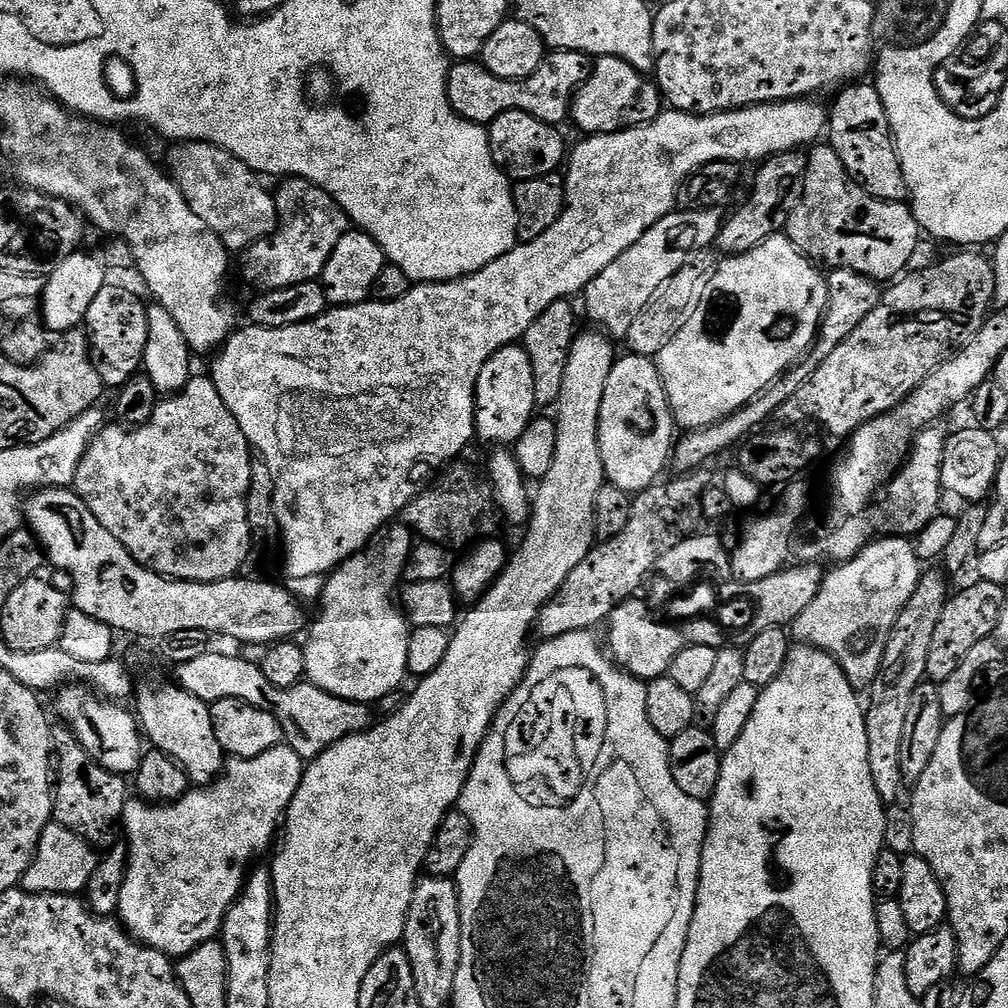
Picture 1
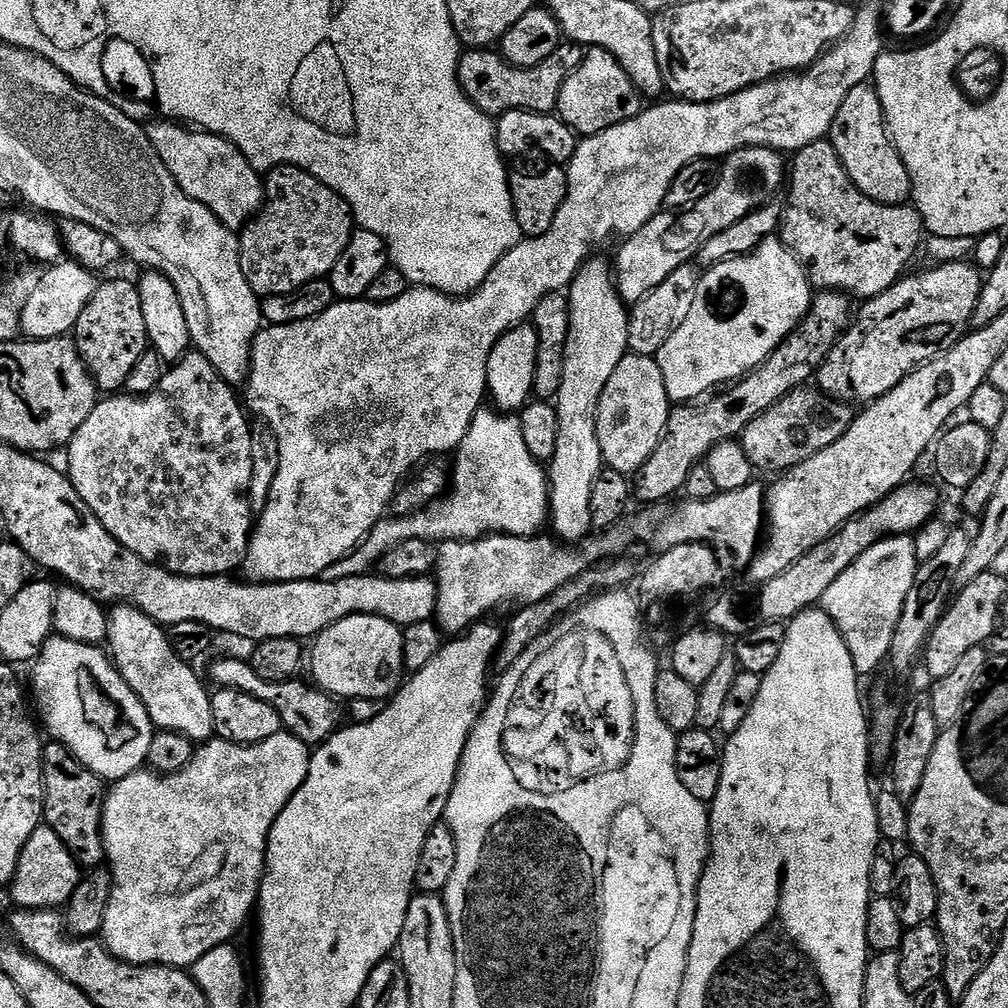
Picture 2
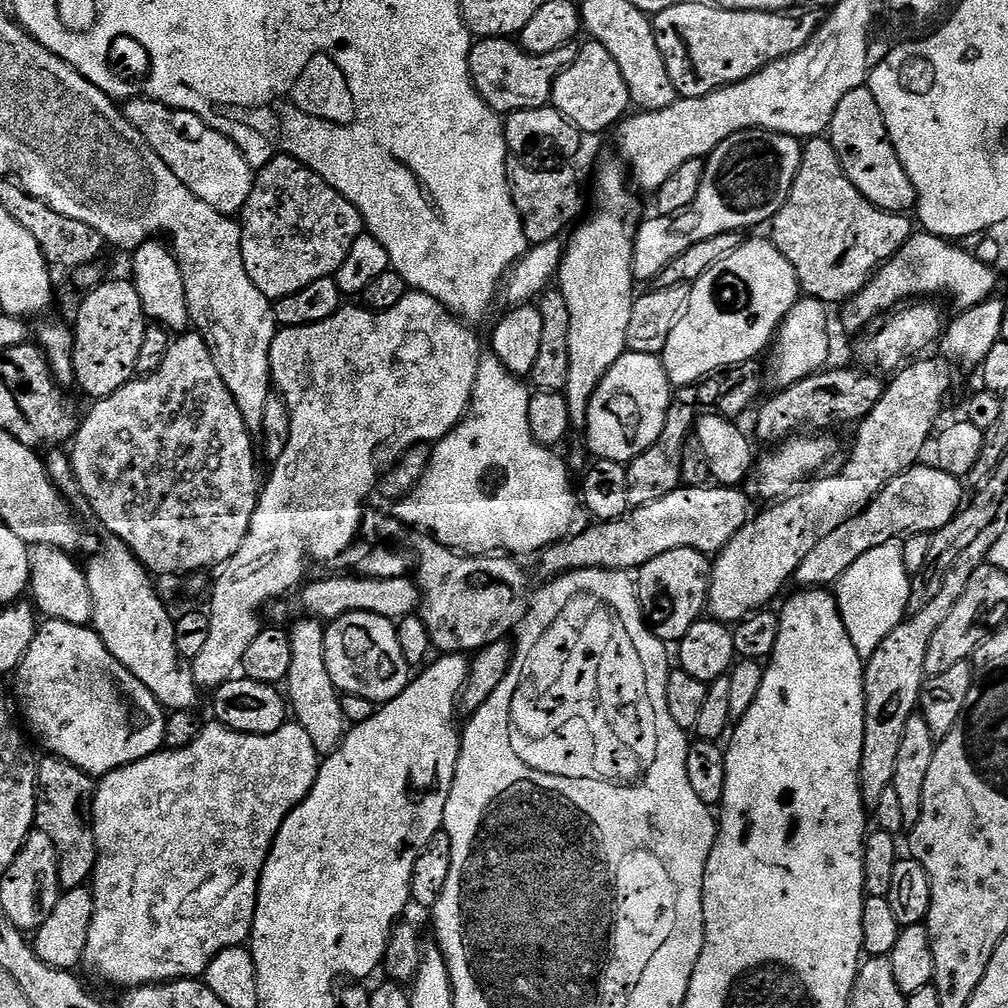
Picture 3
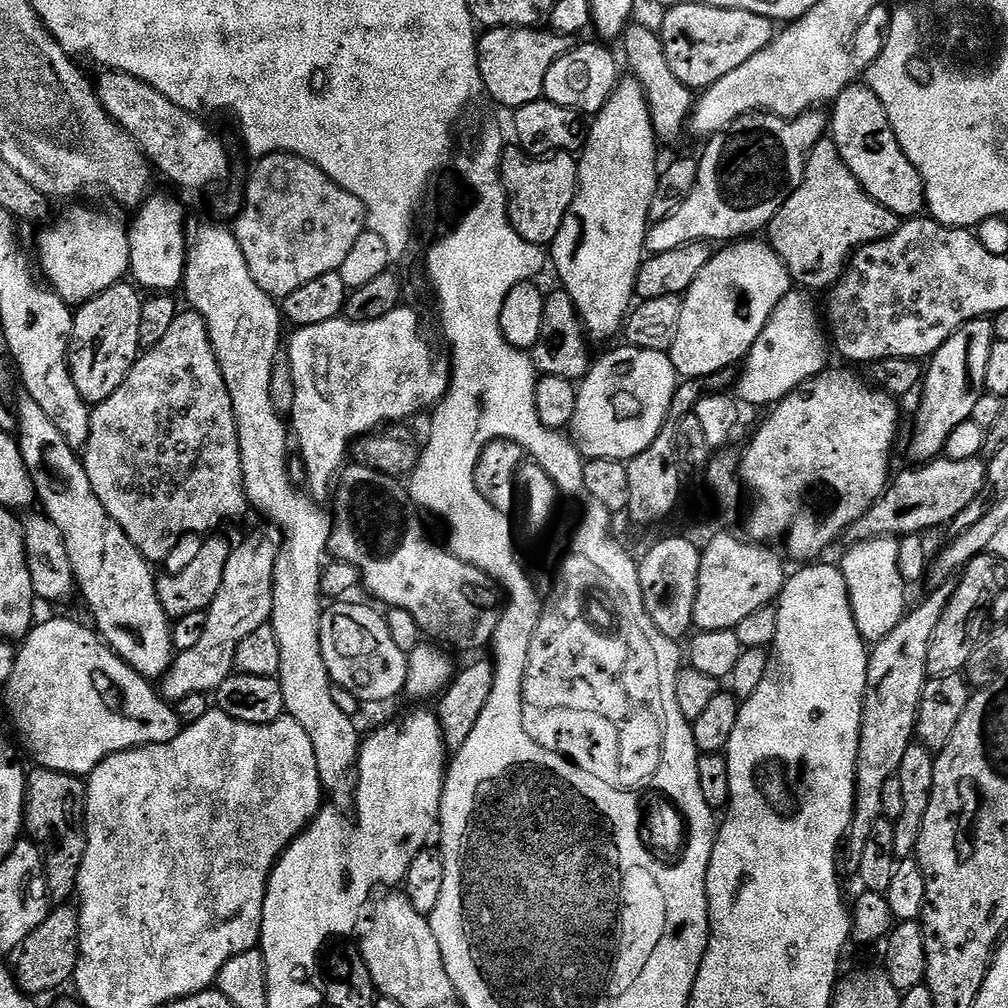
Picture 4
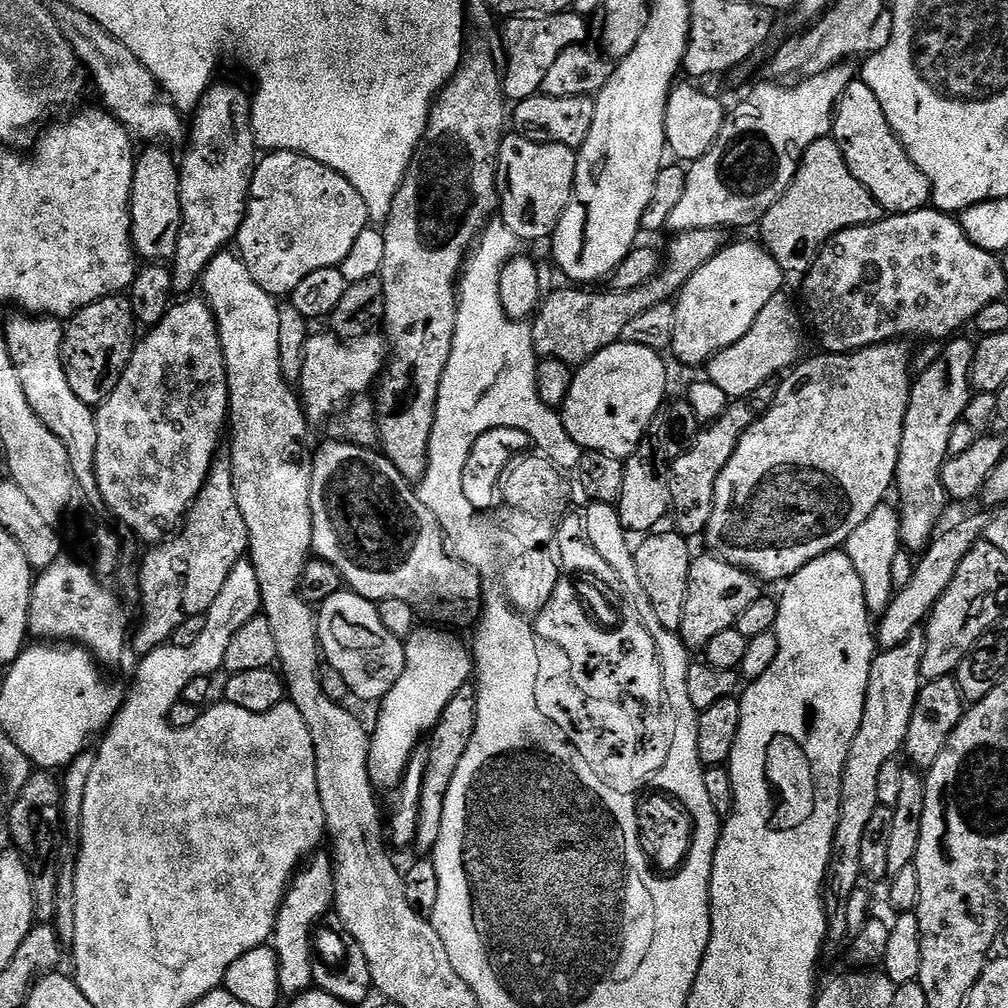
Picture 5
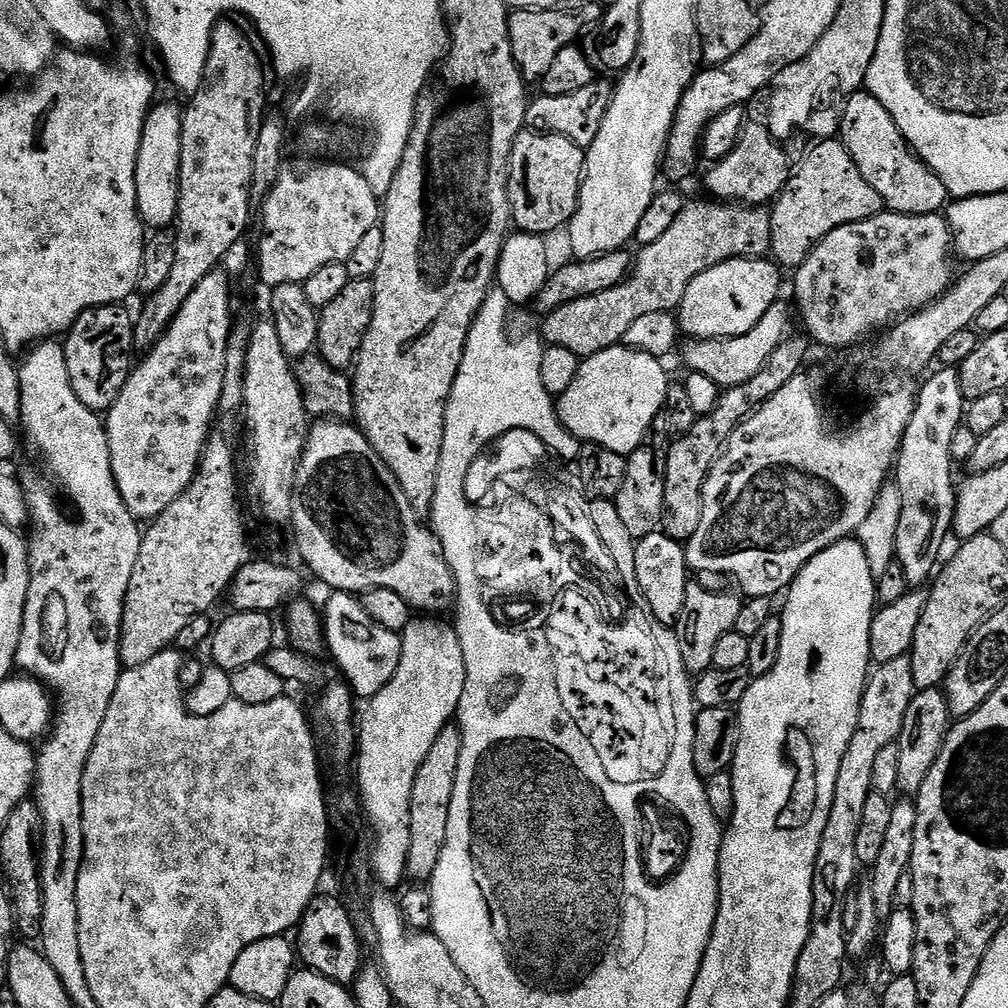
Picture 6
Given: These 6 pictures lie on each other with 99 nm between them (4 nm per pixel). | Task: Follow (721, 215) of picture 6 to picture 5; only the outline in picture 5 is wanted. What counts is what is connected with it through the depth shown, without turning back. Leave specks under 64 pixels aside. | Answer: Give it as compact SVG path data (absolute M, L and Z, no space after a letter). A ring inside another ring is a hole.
M718 228L692 229L689 232L675 233L668 244L668 256L666 252L666 263L660 275L646 282L646 286L640 286L638 290L596 292L600 290L585 290L580 286L567 286L568 288L560 288L557 292L550 293L549 296L547 293L541 299L540 306L536 309L536 315L530 324L537 357L540 360L557 360L569 366L584 364L594 354L598 354L599 351L619 341L623 337L626 326L633 318L638 318L638 314L646 314L646 310L654 310L654 306L669 303L673 298L679 296L686 282L690 282L690 278L698 274L698 270L702 270L702 266L706 266L706 262L710 262L710 258L714 258L719 254L721 248L725 247L726 239L724 240L723 235L725 233Z

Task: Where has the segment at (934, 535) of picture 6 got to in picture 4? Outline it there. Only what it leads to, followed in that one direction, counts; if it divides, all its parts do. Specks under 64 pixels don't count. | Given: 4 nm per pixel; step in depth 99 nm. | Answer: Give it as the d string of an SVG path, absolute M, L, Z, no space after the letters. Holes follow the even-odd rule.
M992 320L966 322L935 352L926 364L922 387L919 389L920 409L916 412L916 425L912 428L912 441L908 444L908 456L917 465L935 460L943 453L954 426L962 426L972 418L972 411L982 394L986 362L994 343Z

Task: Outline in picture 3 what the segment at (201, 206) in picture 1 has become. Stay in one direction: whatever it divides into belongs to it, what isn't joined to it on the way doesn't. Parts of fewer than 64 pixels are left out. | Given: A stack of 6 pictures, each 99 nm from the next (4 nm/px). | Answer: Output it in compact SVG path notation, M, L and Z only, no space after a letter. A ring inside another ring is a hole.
M133 98L123 105L122 111L125 118L142 134L142 138L146 138L154 154L158 154L158 158L162 158L162 162L166 162L166 166L174 170L178 182L182 182L182 186L186 186L190 194L202 198L206 206L214 206L214 210L218 210L223 216L235 217L243 212L246 198L250 198L254 170L246 162L242 150L238 150L238 146L234 146L230 138L206 126L206 122L202 122L202 118L198 118L193 112L181 112L179 108L166 106L161 100Z

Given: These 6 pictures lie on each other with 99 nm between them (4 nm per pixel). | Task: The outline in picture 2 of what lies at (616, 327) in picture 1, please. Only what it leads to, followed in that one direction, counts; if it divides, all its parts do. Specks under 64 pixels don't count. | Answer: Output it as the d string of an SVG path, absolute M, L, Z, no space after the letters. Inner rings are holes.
M766 147L740 148L725 157L719 169L714 189L701 202L679 214L661 210L642 230L623 241L614 259L614 279L625 305L646 298L663 280L670 278L676 267L689 263L710 238L773 201L778 190L783 189L788 172L783 153Z

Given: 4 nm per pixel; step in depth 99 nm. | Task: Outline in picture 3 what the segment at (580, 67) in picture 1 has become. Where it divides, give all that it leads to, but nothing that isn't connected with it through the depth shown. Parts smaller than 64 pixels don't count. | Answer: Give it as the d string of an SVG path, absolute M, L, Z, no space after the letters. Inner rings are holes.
M480 38L472 45L468 59L470 74L480 97L498 114L543 108L551 101L554 82L578 51L575 43L562 46L550 54L530 54L512 38Z

